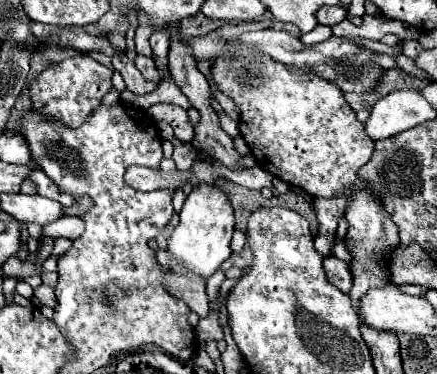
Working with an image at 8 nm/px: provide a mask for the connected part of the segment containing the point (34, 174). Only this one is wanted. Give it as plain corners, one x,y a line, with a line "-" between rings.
31,169
27,177
37,185
37,195
47,197
47,199
53,199
53,201
59,201
59,203
65,205
65,207
73,205
73,197
67,195
67,193
61,193
61,191
57,189
57,185
55,185
41,169

